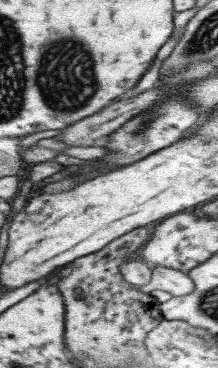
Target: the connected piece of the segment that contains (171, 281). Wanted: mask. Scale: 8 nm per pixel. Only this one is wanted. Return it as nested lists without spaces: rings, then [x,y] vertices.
[[[151,266],[151,278],[146,284],[146,296],[148,296],[148,291],[160,290],[170,293],[171,297],[178,297],[190,293],[193,289],[193,281],[184,272],[162,266]]]

